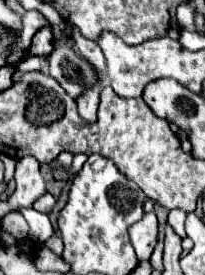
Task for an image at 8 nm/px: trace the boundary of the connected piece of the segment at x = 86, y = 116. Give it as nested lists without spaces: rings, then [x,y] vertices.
[[[95,86],[93,90],[85,90],[85,94],[81,94],[81,96],[77,98],[79,116],[81,116],[85,122],[89,122],[89,124],[93,124],[93,122],[97,120],[97,104],[99,104],[99,92],[101,92],[101,88],[99,88],[99,86]]]

